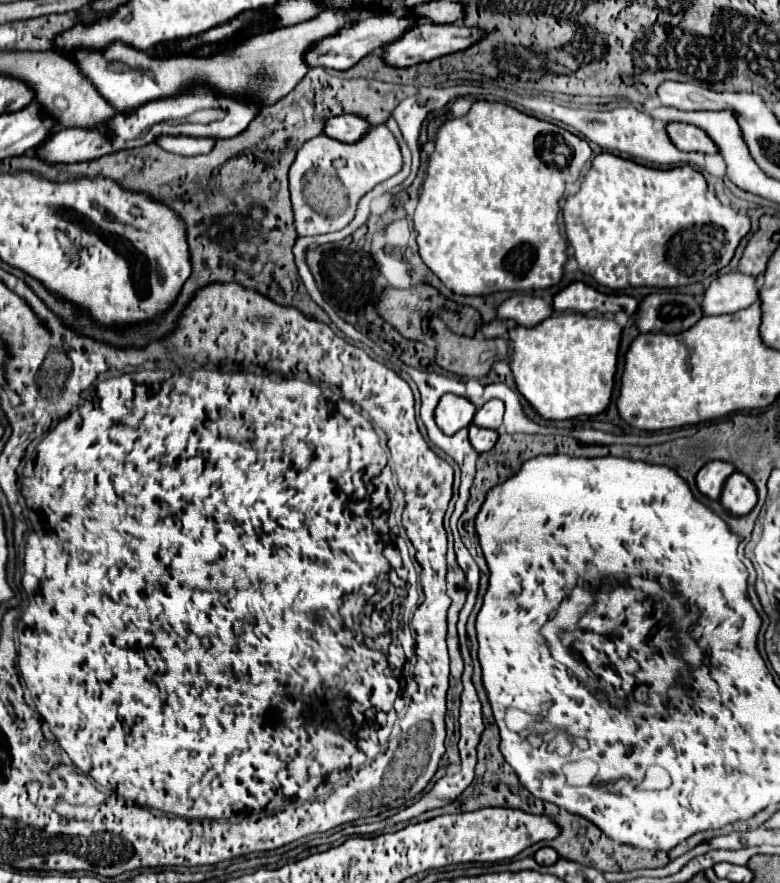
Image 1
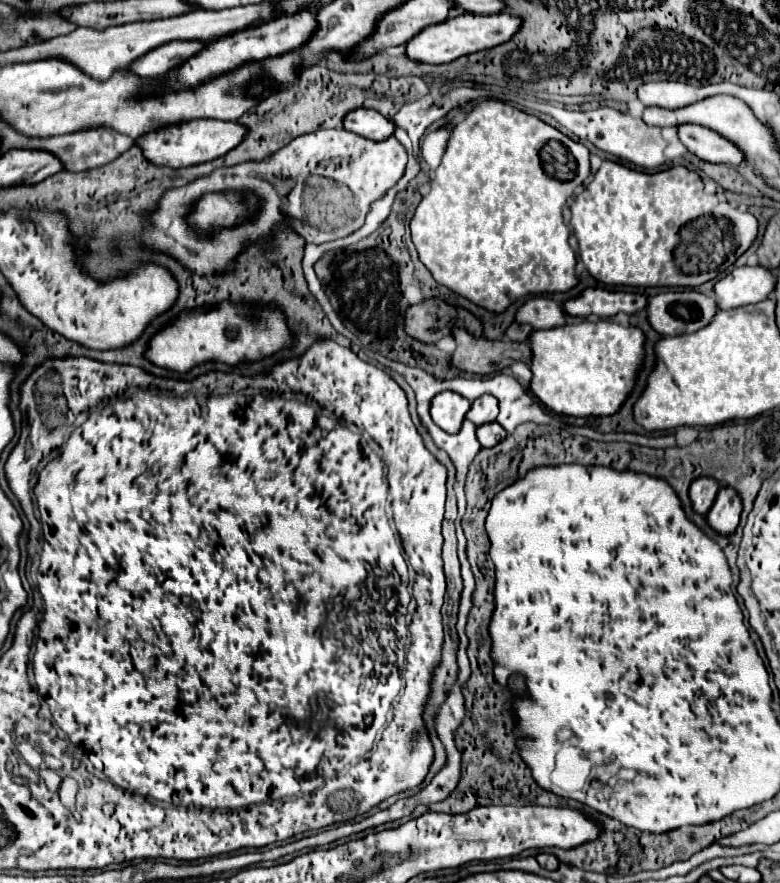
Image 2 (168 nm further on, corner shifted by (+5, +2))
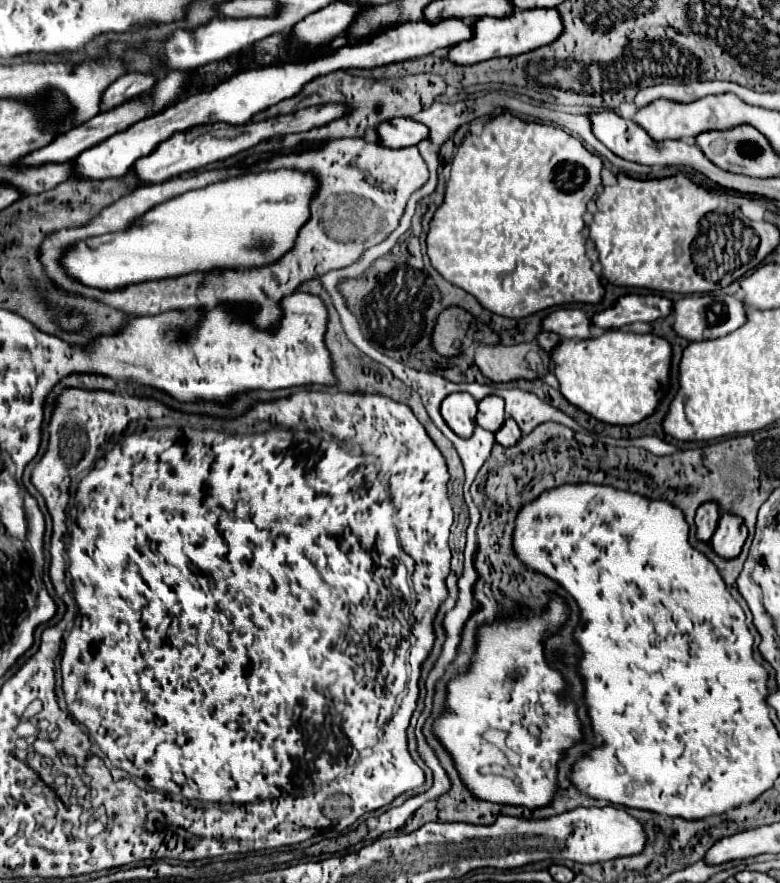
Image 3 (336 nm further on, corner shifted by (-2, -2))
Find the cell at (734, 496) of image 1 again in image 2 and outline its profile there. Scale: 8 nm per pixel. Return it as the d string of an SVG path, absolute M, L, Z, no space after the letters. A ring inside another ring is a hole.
M721 488L715 498L715 504L711 506L707 514L707 522L717 534L731 536L735 528L739 526L741 508L743 506L741 506L741 498L737 496L737 492L731 488Z

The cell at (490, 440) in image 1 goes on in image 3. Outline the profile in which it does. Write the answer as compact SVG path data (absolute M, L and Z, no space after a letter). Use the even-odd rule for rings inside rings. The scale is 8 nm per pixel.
M508 418L506 422L504 422L504 426L494 434L494 438L496 438L496 442L498 444L502 444L502 446L512 446L512 444L516 444L518 440L520 440L520 428L518 428L518 424L512 420L512 418Z

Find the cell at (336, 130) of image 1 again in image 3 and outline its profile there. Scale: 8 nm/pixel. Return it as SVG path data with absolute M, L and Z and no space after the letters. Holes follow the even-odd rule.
M394 118L382 122L376 128L376 134L378 134L378 144L386 148L406 148L424 140L428 136L428 128L410 118Z

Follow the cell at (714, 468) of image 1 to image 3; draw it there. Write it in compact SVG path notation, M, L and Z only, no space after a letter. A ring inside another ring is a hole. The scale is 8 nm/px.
M706 502L696 510L696 528L698 528L698 538L708 542L716 530L720 518L720 506L714 502Z

